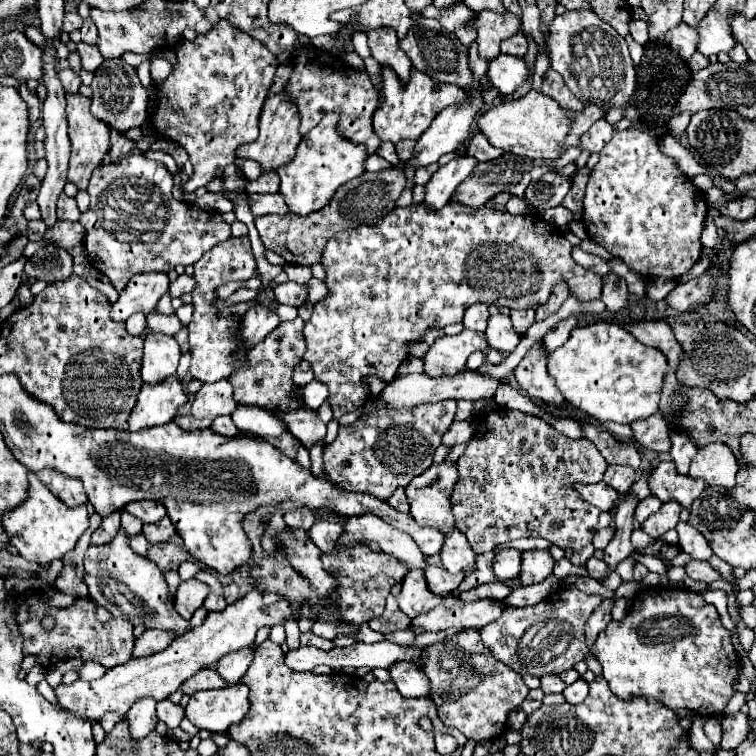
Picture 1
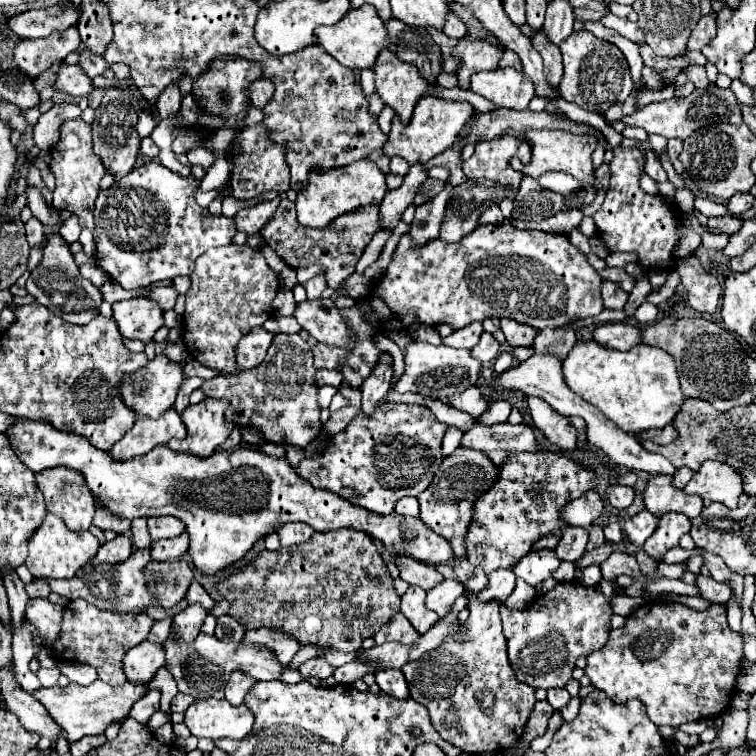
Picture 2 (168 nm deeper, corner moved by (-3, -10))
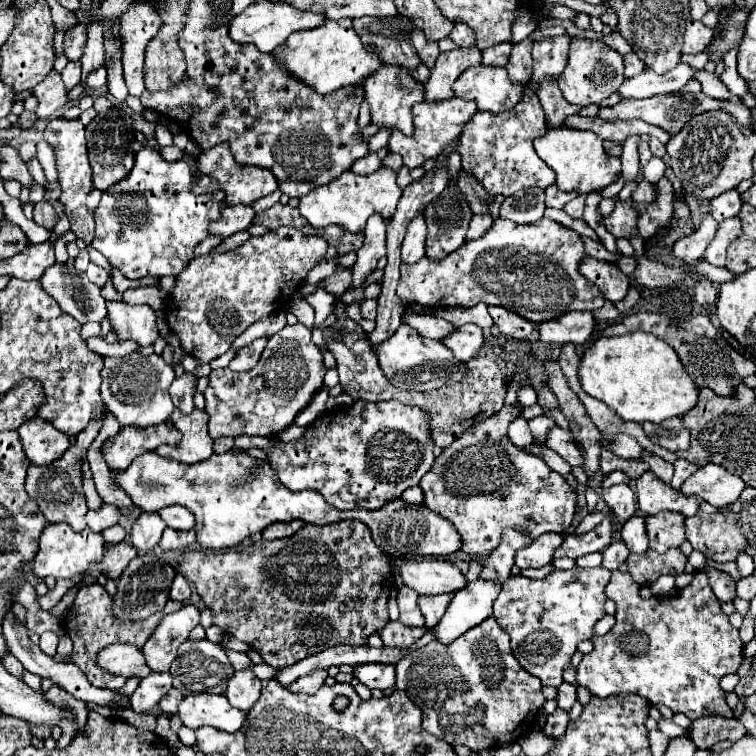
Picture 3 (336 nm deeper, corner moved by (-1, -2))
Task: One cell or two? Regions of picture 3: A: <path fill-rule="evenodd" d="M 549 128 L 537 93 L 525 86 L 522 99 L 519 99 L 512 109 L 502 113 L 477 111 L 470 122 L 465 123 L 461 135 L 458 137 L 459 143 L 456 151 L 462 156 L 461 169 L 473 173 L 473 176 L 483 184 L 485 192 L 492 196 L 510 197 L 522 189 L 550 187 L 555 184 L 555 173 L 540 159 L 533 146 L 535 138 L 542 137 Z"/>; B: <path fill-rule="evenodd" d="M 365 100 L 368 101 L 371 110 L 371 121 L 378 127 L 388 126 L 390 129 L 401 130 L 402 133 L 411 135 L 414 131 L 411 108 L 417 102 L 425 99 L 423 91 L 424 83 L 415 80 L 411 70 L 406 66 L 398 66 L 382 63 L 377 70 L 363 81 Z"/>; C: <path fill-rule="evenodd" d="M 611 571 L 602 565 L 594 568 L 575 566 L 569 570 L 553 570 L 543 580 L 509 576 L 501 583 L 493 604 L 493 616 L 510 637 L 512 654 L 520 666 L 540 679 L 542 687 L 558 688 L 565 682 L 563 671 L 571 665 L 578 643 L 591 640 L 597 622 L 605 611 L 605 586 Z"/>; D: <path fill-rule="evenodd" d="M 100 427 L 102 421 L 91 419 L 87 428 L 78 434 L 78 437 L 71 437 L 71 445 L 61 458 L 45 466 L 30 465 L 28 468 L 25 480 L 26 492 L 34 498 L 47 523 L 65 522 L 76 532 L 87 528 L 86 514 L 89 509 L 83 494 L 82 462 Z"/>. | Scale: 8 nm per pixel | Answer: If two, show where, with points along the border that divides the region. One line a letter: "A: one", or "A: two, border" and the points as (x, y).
A: one
B: one
C: one
D: one

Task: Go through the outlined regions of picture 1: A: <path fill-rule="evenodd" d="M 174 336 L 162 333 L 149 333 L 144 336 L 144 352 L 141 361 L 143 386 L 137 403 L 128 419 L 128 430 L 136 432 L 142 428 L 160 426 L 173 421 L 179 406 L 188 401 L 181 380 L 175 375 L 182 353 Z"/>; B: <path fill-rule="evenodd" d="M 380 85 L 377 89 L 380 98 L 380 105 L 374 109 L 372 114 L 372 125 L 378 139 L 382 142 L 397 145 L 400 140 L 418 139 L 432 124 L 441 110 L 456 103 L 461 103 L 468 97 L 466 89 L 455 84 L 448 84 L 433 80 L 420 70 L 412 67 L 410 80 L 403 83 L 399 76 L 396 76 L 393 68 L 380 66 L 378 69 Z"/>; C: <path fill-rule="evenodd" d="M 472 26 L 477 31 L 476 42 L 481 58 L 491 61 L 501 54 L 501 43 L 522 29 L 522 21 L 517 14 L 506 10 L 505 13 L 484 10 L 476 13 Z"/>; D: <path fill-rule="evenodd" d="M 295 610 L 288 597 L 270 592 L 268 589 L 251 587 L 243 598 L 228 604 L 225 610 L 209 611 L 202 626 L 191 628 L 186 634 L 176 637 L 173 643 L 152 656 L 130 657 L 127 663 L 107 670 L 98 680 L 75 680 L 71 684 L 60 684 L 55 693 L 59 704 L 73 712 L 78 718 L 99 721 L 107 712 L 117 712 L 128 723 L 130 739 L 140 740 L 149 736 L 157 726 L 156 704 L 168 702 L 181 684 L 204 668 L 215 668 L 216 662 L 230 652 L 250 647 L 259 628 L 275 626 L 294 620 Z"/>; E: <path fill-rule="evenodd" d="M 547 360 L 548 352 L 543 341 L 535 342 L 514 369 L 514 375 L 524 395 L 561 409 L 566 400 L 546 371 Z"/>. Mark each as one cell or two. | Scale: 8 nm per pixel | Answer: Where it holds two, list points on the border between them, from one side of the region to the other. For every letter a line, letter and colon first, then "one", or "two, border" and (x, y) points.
A: two, border (174, 375), (168, 375), (156, 382), (143, 383)
B: one
C: one
D: two, border (157, 703), (152, 698), (141, 698), (126, 712), (124, 717)
E: one

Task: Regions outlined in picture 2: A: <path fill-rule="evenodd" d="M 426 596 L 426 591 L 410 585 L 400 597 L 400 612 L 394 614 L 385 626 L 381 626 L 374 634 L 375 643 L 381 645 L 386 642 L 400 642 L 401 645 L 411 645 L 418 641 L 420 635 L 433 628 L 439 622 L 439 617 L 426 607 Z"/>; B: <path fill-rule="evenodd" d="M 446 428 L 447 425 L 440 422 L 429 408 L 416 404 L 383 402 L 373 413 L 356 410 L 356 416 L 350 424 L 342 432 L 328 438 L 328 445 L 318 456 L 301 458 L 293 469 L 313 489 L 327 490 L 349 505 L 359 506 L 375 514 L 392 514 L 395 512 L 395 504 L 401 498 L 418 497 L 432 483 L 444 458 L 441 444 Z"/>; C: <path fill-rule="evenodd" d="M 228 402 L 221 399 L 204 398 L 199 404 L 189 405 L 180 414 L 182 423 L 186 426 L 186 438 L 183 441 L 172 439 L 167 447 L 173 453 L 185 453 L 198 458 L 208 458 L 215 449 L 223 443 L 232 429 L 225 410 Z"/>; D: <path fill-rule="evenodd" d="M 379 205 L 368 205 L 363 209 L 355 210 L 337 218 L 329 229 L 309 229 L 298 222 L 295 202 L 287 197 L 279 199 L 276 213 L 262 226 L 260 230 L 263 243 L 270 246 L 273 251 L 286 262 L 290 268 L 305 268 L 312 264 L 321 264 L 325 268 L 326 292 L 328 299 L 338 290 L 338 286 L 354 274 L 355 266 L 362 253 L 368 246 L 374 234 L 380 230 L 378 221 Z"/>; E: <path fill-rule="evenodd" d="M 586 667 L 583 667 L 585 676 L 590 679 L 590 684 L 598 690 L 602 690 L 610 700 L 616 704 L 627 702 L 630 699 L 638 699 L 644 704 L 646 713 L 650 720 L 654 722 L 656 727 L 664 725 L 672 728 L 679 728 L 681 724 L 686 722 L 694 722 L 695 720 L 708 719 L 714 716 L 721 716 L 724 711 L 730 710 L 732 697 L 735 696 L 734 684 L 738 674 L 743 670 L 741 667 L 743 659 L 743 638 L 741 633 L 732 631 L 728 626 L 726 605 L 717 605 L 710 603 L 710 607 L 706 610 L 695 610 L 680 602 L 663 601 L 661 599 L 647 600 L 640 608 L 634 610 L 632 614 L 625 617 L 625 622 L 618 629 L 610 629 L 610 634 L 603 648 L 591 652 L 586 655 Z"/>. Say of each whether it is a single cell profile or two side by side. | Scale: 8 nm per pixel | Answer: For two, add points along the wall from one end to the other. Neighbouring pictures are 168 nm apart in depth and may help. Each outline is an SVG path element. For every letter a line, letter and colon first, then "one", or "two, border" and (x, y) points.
A: two, border (400, 611), (409, 623), (420, 634)
B: one
C: one
D: one
E: one

